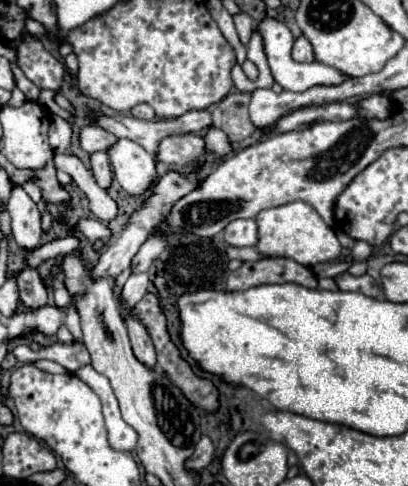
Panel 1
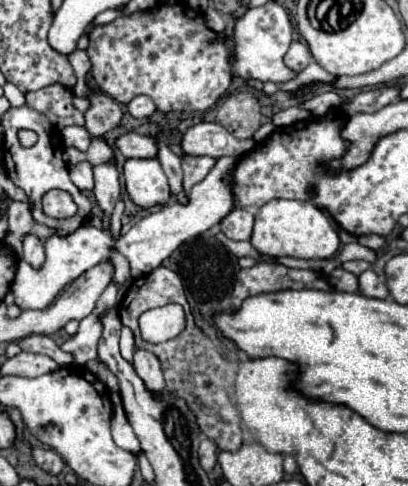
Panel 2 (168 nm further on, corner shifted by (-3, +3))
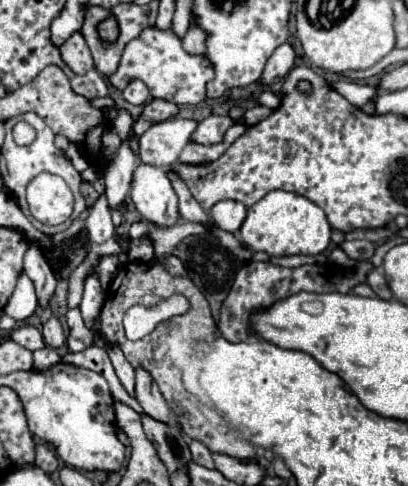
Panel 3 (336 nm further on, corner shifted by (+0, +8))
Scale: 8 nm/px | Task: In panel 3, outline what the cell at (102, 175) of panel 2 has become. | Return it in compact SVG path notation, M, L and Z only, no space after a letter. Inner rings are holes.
M99 196L99 200L95 202L91 216L87 218L87 232L89 232L89 240L95 244L103 244L115 234L115 226L111 222L111 212L109 212L109 202L105 196Z

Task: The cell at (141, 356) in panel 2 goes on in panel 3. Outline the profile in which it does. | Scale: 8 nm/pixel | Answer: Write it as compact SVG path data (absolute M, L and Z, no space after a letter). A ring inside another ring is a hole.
M141 368L137 370L135 398L139 400L139 404L143 406L143 412L147 416L151 416L153 420L163 420L163 424L171 422L171 410L169 410L165 398L161 396L155 380Z

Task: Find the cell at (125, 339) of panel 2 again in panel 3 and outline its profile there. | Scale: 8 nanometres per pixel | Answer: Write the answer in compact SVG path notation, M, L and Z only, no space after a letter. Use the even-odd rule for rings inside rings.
M117 344L109 346L109 358L111 358L111 364L115 368L115 374L121 380L123 388L129 392L129 396L135 396L135 370L125 360L125 356L123 356L123 352L121 352L121 348Z

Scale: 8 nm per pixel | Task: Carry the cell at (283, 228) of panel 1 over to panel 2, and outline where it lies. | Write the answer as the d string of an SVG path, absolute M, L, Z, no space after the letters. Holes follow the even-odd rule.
M272 199L262 205L256 213L254 233L250 243L264 255L280 257L290 255L298 259L330 259L336 255L340 247L340 239L326 219L326 215L312 205L310 201L288 201L288 199Z

